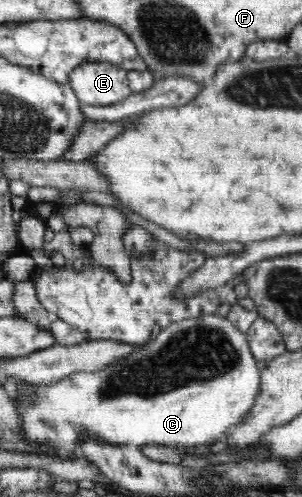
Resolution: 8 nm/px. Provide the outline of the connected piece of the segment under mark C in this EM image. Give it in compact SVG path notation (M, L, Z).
M214 313L179 320L158 330L154 340L128 352L126 356L112 360L103 368L71 372L50 384L38 383L38 387L32 391L36 399L26 399L26 395L20 395L22 434L30 446L48 444L54 450L52 455L30 454L60 461L76 457L80 429L88 429L92 436L98 435L110 443L137 450L150 446L200 449L226 435L252 411L261 389L259 365L249 348L246 334L242 334L226 318Z

